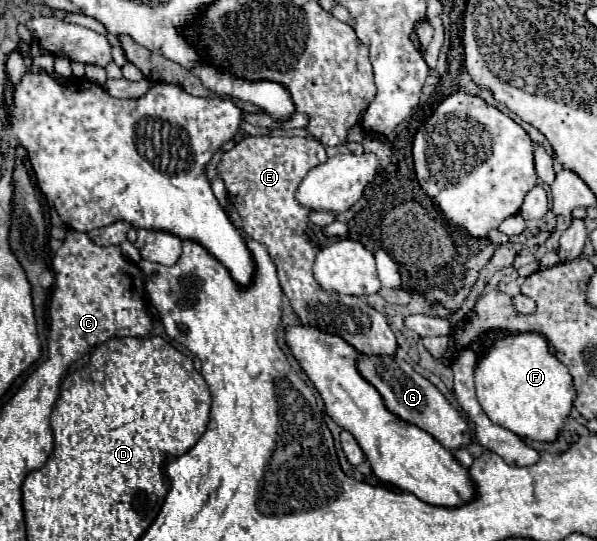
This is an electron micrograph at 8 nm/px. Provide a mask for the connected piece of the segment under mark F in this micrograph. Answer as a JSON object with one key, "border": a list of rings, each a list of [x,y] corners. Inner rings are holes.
{"border":[[[532,332],[494,340],[478,362],[474,382],[478,402],[494,424],[536,442],[556,442],[576,400],[568,368],[548,350],[548,342]]]}

